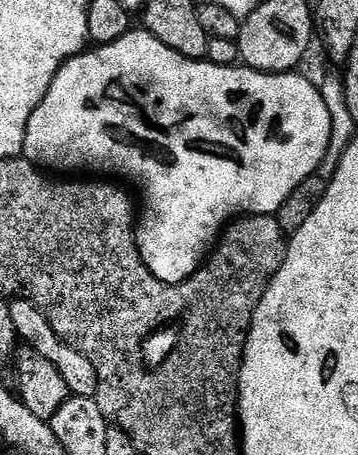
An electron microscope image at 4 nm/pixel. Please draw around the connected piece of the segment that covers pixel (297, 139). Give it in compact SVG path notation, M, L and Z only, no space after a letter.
M131 30L124 34L124 38L116 38L116 42L99 44L81 52L60 69L52 86L48 86L48 94L44 94L44 102L40 102L32 118L28 118L22 156L54 174L91 168L94 172L107 172L110 178L123 176L131 180L138 187L142 204L146 207L143 212L141 209L136 220L140 254L157 280L165 284L182 284L202 267L227 225L243 216L275 215L289 195L323 167L332 134L332 118L328 118L328 106L324 106L321 87L313 84L308 77L298 75L297 71L258 72L245 66L214 65L208 59L189 60L184 58L184 54L176 54L176 50L164 46L164 42L160 42L151 32Z

